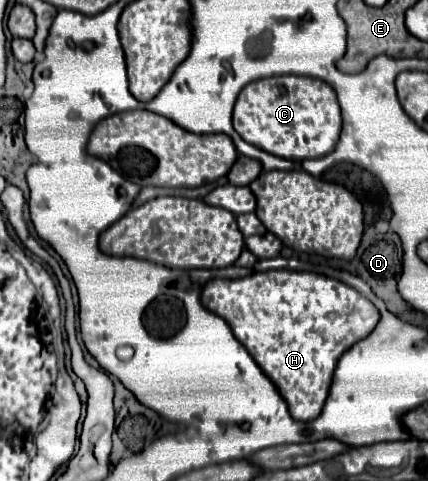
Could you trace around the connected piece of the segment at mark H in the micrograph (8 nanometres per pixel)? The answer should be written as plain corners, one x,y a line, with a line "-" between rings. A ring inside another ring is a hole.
295,270
255,272
239,280
221,280
221,278
209,280
203,286
201,302
207,310
227,320
235,338
247,348
247,352
261,366
261,370
265,368
263,372
275,382
277,390
281,392
281,396
289,406
291,416
295,420
305,422
321,414
341,354
347,352
361,338
367,338
381,318
379,310
355,288
323,274
295,272

